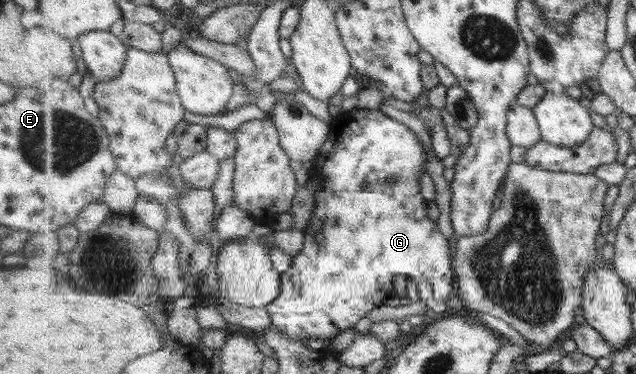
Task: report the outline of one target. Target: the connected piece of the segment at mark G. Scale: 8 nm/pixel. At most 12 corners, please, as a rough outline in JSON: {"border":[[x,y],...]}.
{"border":[[379,109],[341,111],[326,185],[265,307],[327,342],[393,302],[449,314],[426,153]]}

